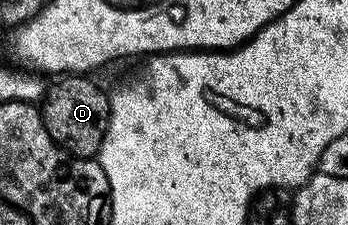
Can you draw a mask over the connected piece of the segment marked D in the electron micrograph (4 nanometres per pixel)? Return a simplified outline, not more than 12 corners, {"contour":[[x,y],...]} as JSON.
{"contour":[[88,75],[61,76],[38,105],[50,139],[95,158],[110,97]]}

